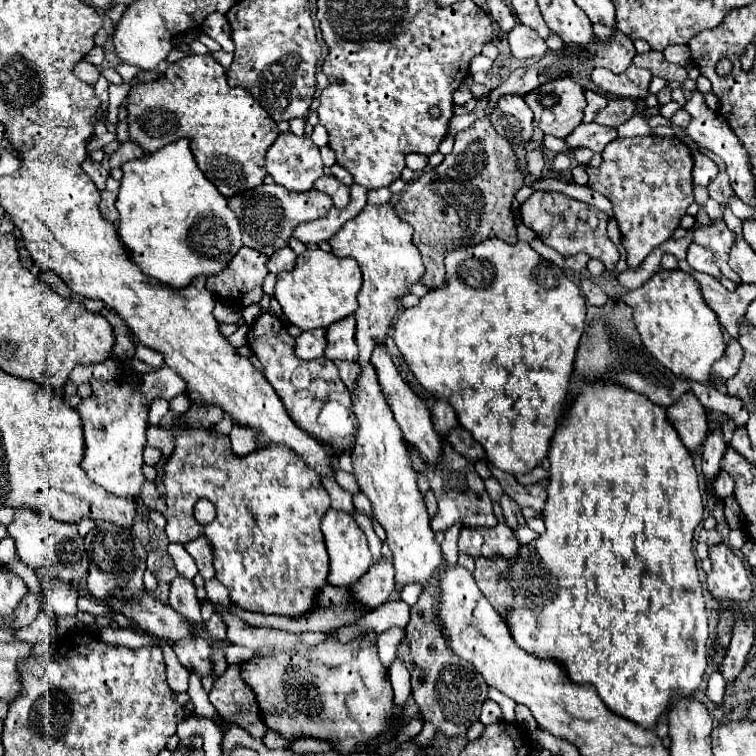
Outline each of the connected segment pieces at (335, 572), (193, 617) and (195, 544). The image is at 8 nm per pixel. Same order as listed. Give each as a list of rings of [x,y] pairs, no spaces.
[[[331,508],[325,512],[325,516],[321,520],[321,530],[323,530],[327,552],[329,552],[329,558],[331,558],[331,572],[329,572],[329,578],[327,578],[329,584],[353,586],[367,572],[367,568],[373,564],[365,532],[357,526],[357,522],[353,520],[353,516],[349,512],[331,510]]]
[[[177,576],[177,580],[171,582],[171,594],[169,594],[169,606],[179,612],[187,622],[191,624],[203,624],[201,612],[199,612],[199,600],[195,596],[195,586],[183,576]]]
[[[197,538],[193,542],[185,544],[185,550],[193,556],[199,574],[203,576],[203,580],[211,580],[215,578],[215,570],[213,570],[213,554],[211,554],[211,546],[205,538]]]

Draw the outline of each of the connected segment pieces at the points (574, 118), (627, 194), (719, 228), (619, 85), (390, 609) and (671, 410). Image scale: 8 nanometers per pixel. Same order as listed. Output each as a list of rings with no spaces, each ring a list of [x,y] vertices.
[[[571,78],[551,80],[523,98],[533,110],[535,126],[545,134],[567,138],[583,120],[583,88]]]
[[[635,136],[635,138],[615,138],[603,150],[603,162],[597,168],[587,168],[589,188],[597,190],[613,204],[613,214],[621,232],[621,244],[627,250],[629,268],[637,268],[647,254],[669,240],[679,226],[681,216],[693,202],[693,156],[689,148],[679,142],[679,138],[657,138],[657,136]]]
[[[711,220],[709,224],[695,222],[691,232],[693,232],[693,242],[705,246],[707,250],[711,250],[715,254],[715,262],[721,268],[723,276],[741,284],[739,276],[729,266],[729,250],[731,250],[731,244],[735,242],[735,236],[727,228],[727,224],[723,220]]]
[[[629,66],[623,74],[613,74],[607,68],[595,68],[591,72],[593,84],[607,96],[615,98],[647,98],[649,96],[649,84],[651,84],[651,72],[645,68]]]
[[[402,600],[385,602],[379,608],[365,614],[363,618],[359,618],[355,624],[339,628],[339,634],[335,634],[335,638],[339,642],[353,642],[353,640],[361,638],[363,632],[381,634],[387,628],[405,628],[409,619],[410,607],[405,602]]]
[[[687,392],[675,406],[667,408],[667,420],[677,430],[681,442],[687,446],[687,450],[697,450],[703,438],[707,436],[707,412],[701,406],[701,402],[695,398],[695,394]]]

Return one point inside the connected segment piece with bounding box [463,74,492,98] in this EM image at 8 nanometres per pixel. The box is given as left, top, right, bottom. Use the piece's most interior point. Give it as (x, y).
(478, 90)

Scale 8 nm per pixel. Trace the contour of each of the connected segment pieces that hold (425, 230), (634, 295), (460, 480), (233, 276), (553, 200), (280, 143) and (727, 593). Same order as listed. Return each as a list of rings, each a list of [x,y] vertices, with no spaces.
[[[485,118],[455,136],[451,154],[447,154],[439,166],[407,184],[395,210],[413,226],[413,242],[425,264],[425,274],[419,280],[423,286],[435,290],[445,284],[443,258],[459,246],[475,246],[487,238],[501,238],[509,244],[517,242],[511,202],[515,192],[523,186],[523,178],[511,144],[503,142],[489,118]]]
[[[659,270],[641,288],[621,292],[619,300],[635,310],[635,326],[645,348],[675,376],[709,384],[713,362],[723,356],[725,338],[717,314],[705,304],[699,284],[683,270]]]
[[[443,442],[443,462],[439,466],[423,466],[423,460],[419,458],[419,454],[415,454],[415,450],[411,450],[411,446],[407,446],[407,448],[411,454],[413,470],[423,472],[431,484],[433,494],[439,494],[439,512],[435,514],[435,518],[431,518],[431,526],[435,532],[447,530],[455,522],[461,522],[467,528],[481,528],[481,526],[493,528],[497,524],[495,514],[493,514],[493,504],[489,500],[485,484],[483,484],[481,476],[477,474],[471,460],[467,460],[459,452],[455,452],[449,442]]]
[[[243,246],[235,254],[235,258],[231,258],[227,270],[221,270],[219,274],[213,274],[207,280],[207,288],[213,296],[237,308],[247,308],[259,302],[263,296],[261,286],[267,276],[265,262],[265,254],[259,254],[257,250]]]
[[[533,192],[521,204],[521,220],[525,226],[533,228],[547,246],[555,248],[563,256],[573,256],[577,252],[585,252],[589,258],[601,260],[607,270],[613,270],[613,266],[619,260],[617,248],[607,236],[609,216],[587,202],[569,198],[559,192]]]
[[[281,132],[273,146],[267,150],[267,172],[277,184],[295,192],[307,192],[313,182],[323,176],[323,160],[319,148],[309,136],[295,136]]]
[[[725,544],[709,548],[713,570],[707,576],[707,588],[715,598],[745,602],[751,598],[751,582],[737,554]]]

